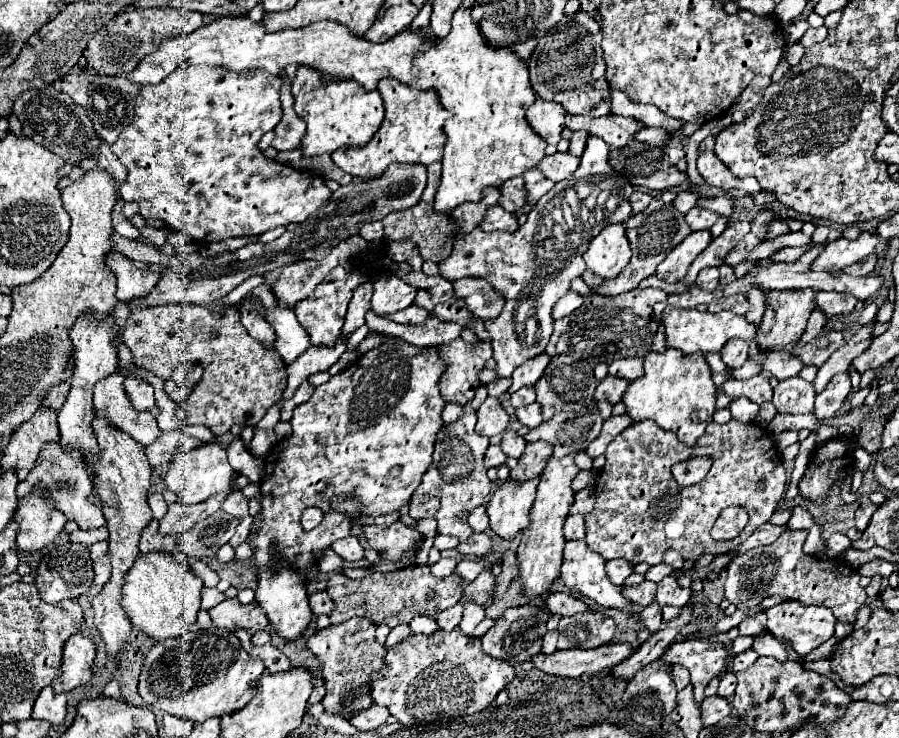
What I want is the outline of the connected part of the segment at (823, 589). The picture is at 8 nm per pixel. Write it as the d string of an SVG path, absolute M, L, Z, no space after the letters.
M785 531L773 545L737 555L727 565L725 599L733 605L739 605L753 597L765 599L773 593L783 593L783 599L795 599L803 605L825 605L833 611L837 621L855 623L857 609L867 599L867 591L859 585L861 575L839 557L831 557L831 561L821 561L817 557L805 555L801 549L805 537L807 531Z

